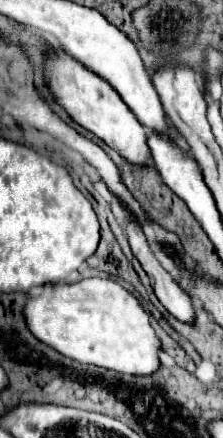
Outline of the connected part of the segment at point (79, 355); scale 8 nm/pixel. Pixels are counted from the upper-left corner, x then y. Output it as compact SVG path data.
M93 277L71 285L45 285L43 295L27 301L25 319L39 341L69 359L135 377L149 377L159 369L161 339L149 325L149 313L113 279Z

